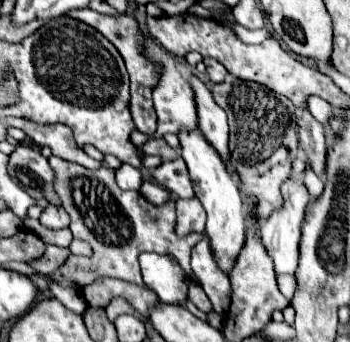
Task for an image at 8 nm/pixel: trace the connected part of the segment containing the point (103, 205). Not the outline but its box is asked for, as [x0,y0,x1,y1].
[48,157,206,289]

